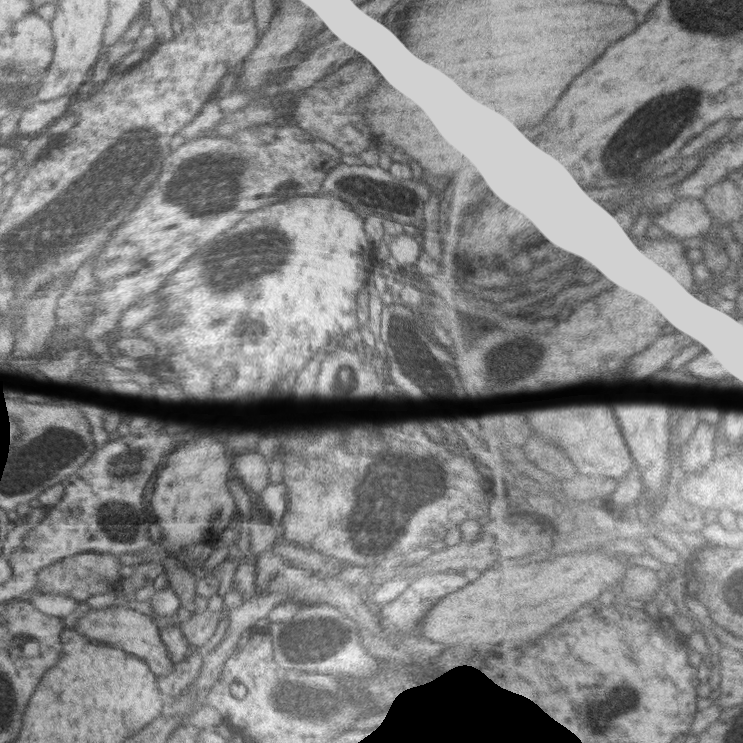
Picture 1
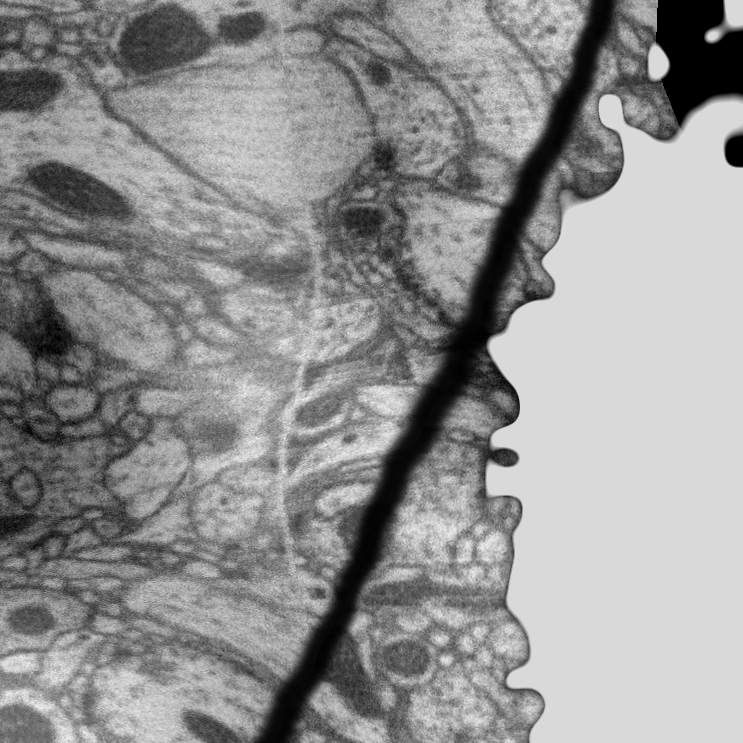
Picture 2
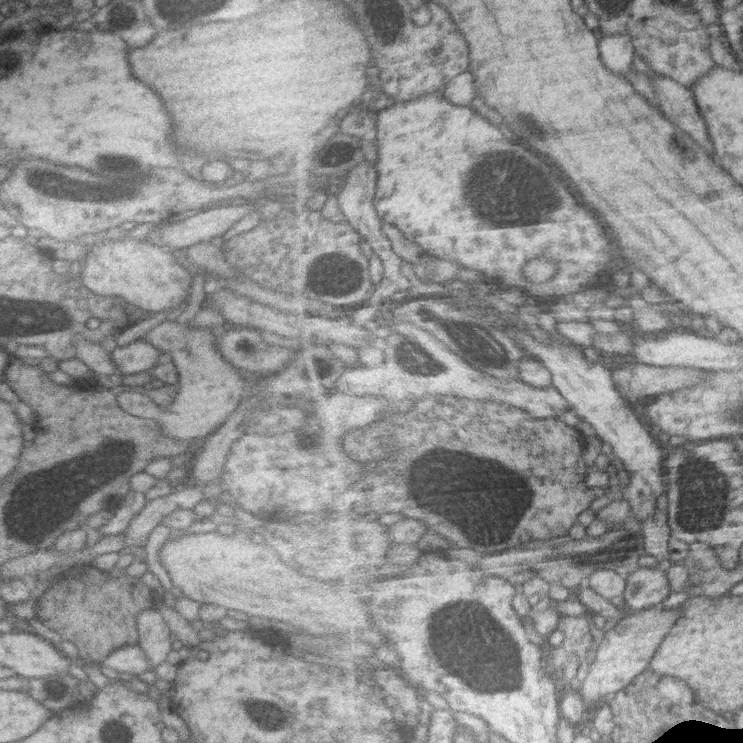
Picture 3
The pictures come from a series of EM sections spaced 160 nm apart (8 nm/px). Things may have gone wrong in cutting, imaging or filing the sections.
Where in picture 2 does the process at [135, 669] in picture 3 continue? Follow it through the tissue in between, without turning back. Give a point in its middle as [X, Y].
[19, 664]

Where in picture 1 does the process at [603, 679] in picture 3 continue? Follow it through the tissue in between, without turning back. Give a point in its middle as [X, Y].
[127, 631]

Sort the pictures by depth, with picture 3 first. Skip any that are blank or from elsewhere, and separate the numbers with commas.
3, 2, 1

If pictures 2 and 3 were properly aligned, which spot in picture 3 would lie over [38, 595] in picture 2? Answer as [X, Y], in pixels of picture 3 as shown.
[114, 575]

